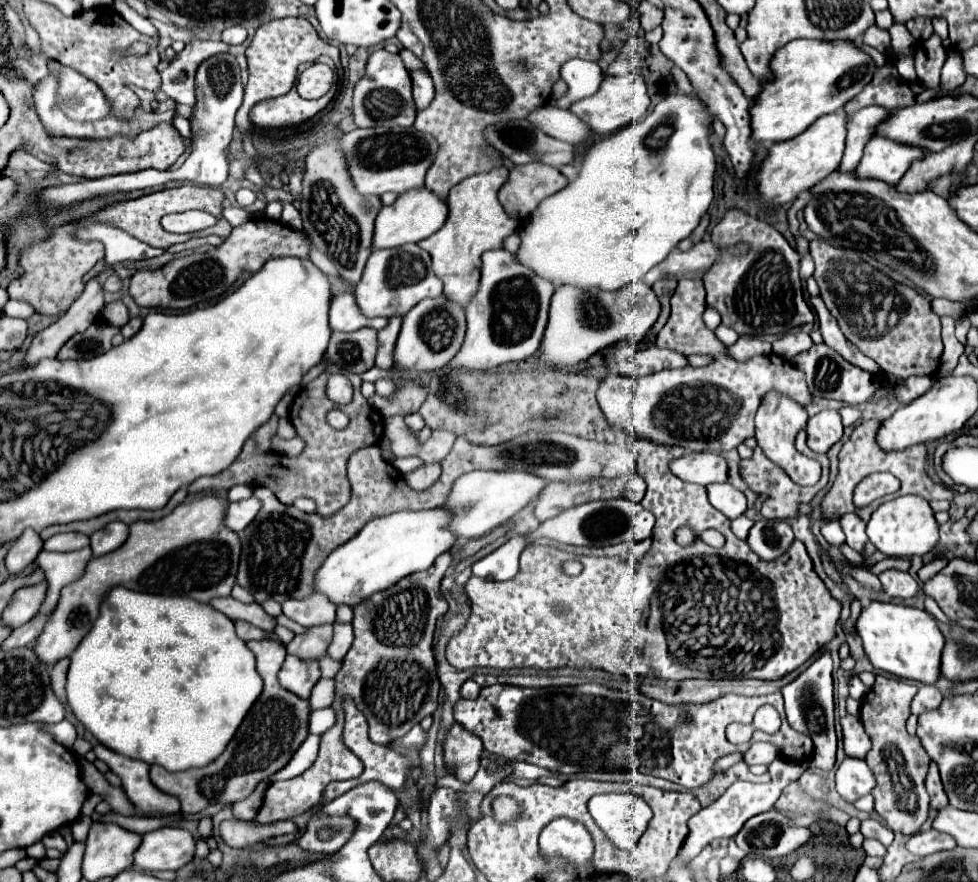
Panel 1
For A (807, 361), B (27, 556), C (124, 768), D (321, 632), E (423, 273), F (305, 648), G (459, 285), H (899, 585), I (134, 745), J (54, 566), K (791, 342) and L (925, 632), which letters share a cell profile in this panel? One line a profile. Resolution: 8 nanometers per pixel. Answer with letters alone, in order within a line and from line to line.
A
B
C
D F
E
G
H
I
J
K
L

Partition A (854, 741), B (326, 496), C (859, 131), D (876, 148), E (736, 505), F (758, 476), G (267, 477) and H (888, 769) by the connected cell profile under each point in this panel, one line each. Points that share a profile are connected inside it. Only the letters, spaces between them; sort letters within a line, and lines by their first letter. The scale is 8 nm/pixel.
A
B G
C
D
E
F
H

